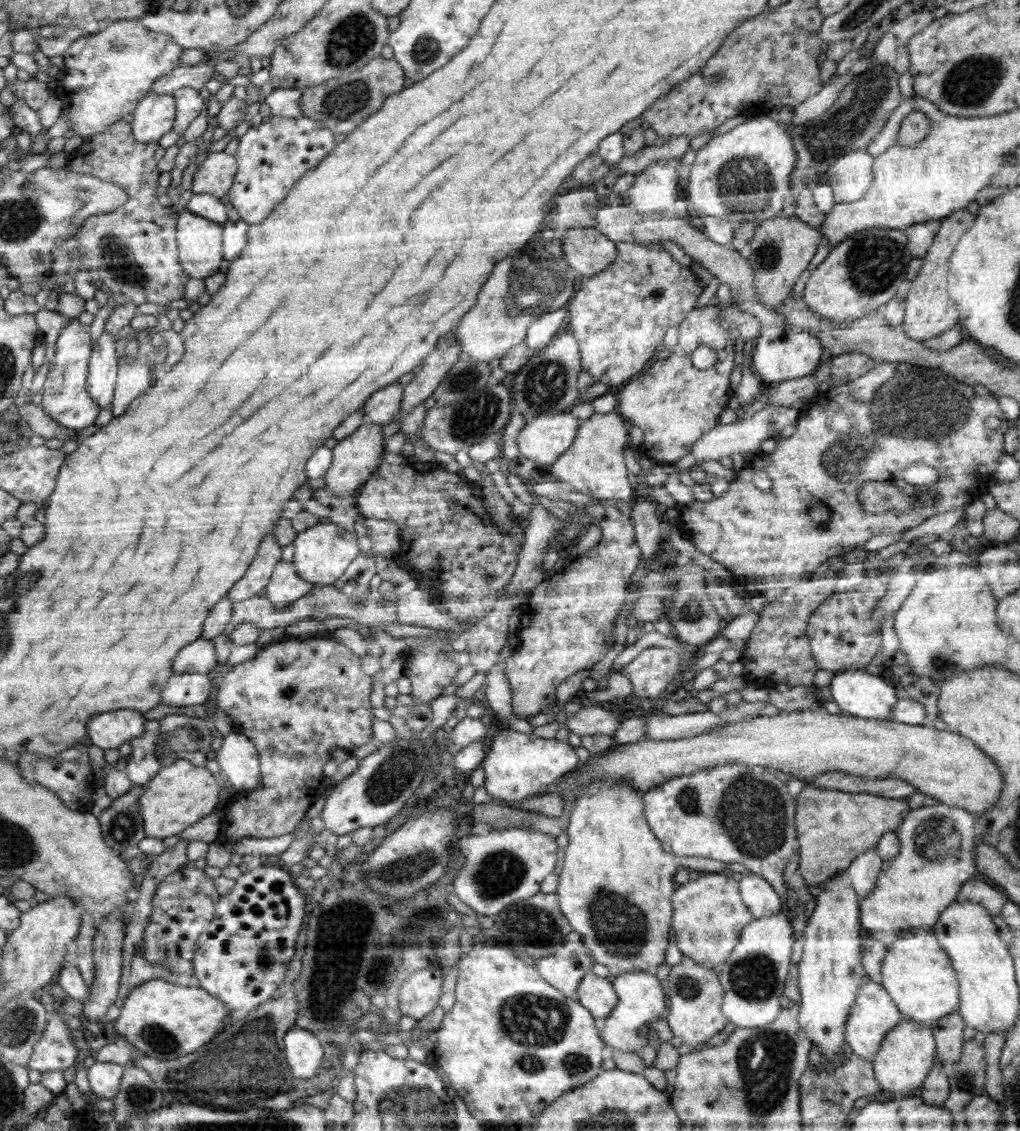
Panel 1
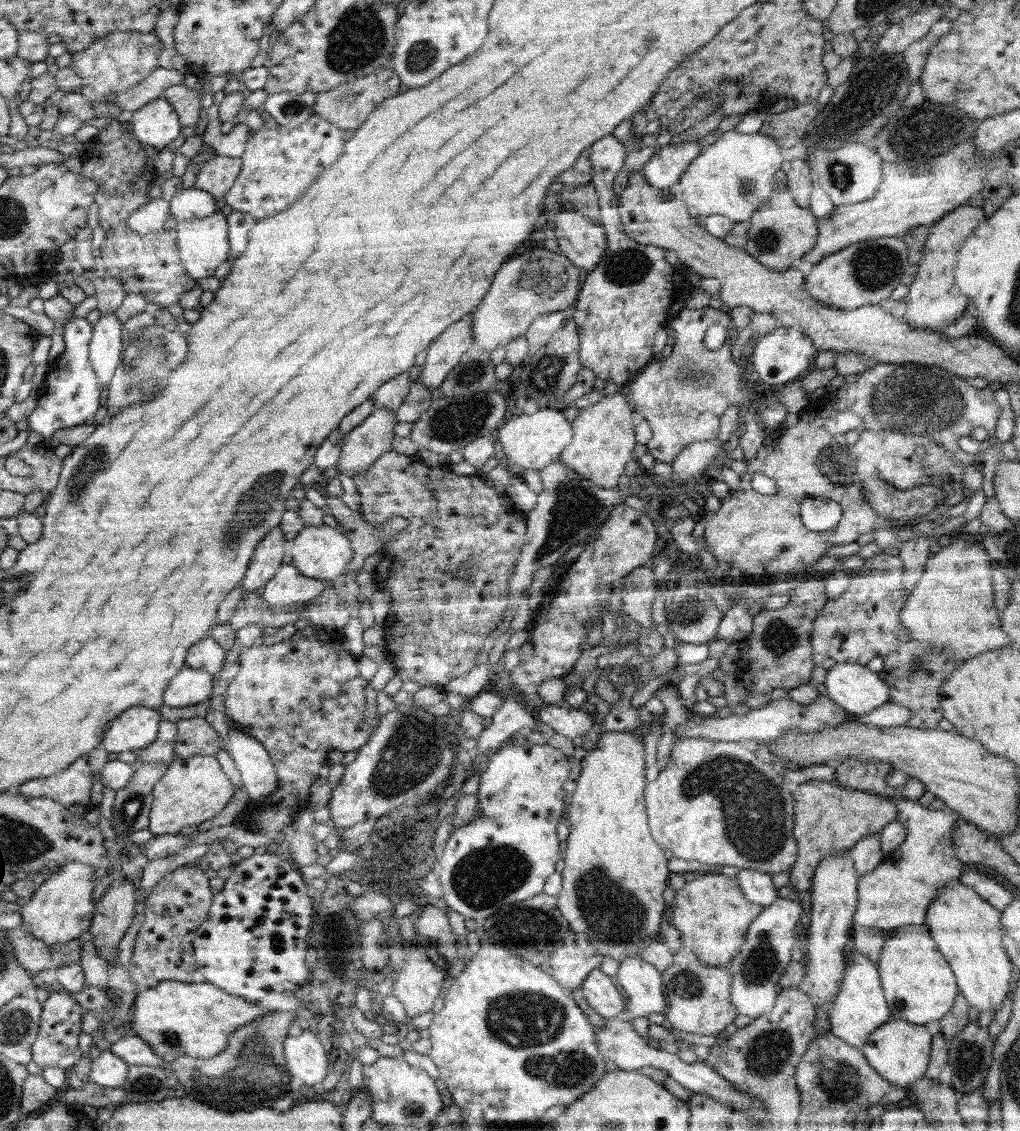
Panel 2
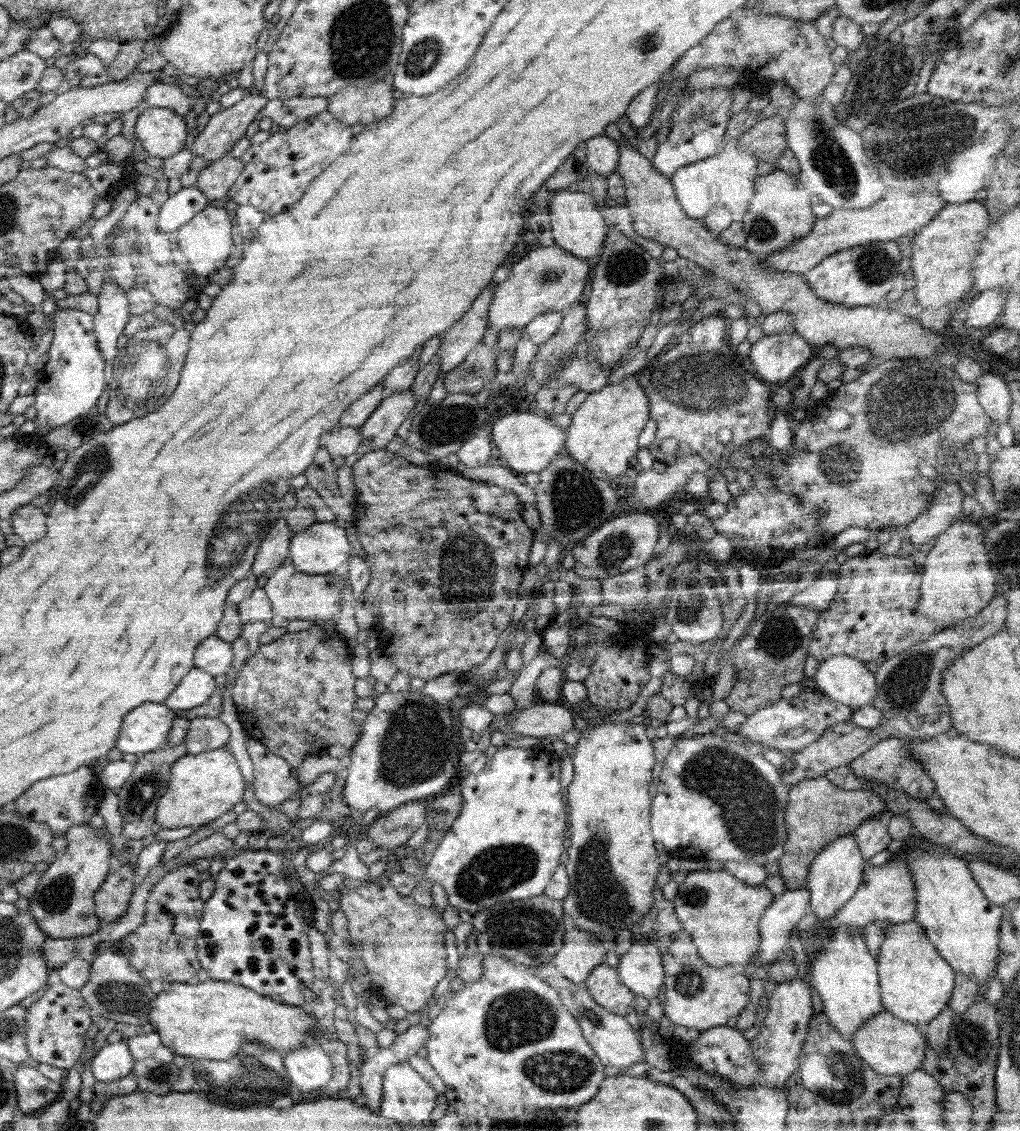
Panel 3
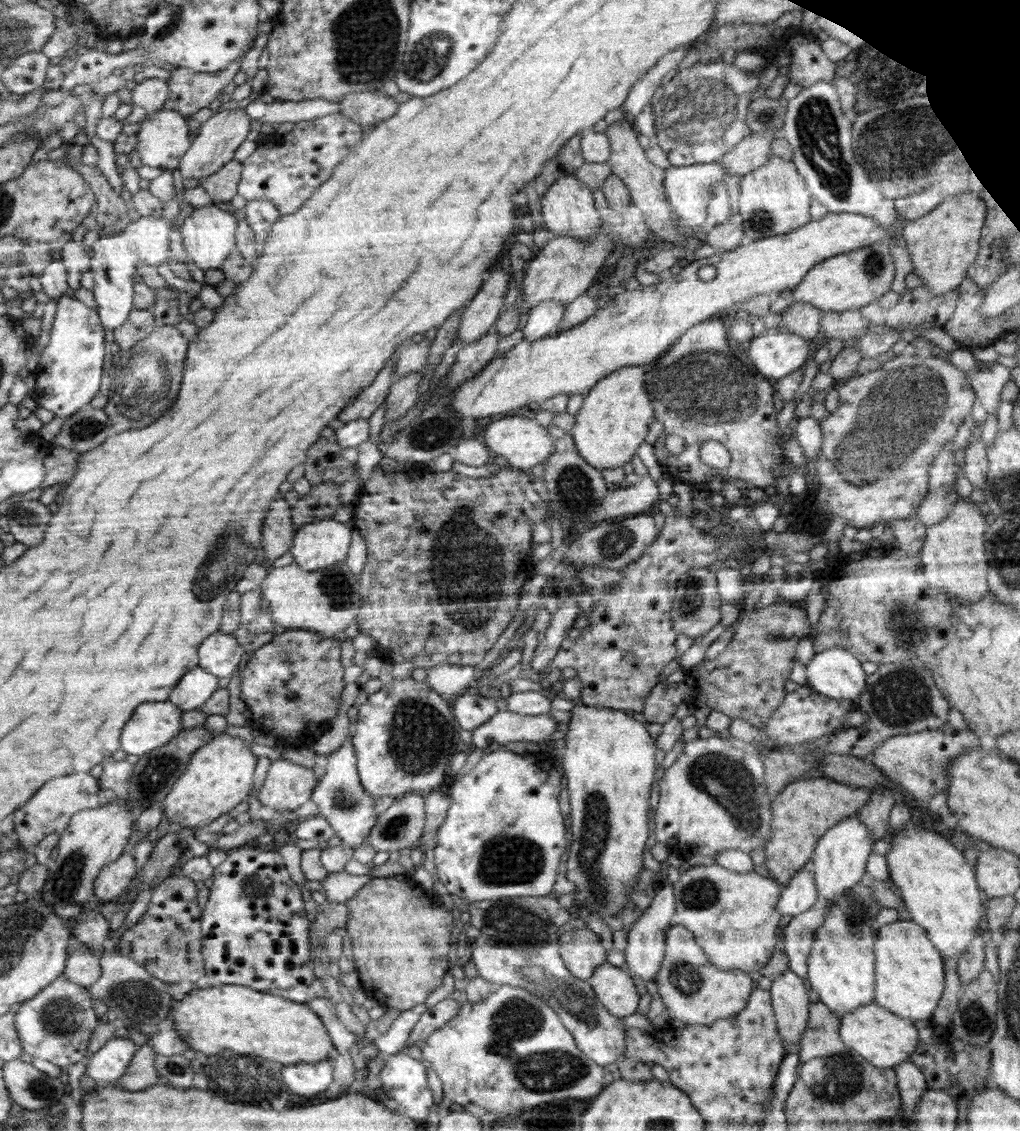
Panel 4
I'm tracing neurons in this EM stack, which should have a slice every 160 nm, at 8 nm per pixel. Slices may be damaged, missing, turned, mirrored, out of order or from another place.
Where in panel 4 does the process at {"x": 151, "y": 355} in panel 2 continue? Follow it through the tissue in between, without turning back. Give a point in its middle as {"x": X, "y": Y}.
{"x": 147, "y": 378}

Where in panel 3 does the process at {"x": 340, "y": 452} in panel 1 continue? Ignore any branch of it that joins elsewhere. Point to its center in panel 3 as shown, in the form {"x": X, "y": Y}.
{"x": 382, "y": 429}

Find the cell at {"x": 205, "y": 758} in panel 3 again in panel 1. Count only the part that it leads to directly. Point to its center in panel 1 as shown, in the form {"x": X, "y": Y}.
{"x": 181, "y": 794}

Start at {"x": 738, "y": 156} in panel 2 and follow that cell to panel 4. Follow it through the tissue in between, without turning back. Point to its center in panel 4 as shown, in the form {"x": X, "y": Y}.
{"x": 689, "y": 189}

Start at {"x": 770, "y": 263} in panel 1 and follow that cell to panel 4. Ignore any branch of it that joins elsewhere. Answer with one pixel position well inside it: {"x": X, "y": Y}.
{"x": 774, "y": 201}

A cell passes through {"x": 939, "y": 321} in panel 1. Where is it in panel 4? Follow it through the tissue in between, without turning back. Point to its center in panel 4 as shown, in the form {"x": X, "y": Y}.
{"x": 943, "y": 245}

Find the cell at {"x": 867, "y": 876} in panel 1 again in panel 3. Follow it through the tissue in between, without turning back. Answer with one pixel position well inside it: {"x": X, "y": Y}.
{"x": 871, "y": 835}

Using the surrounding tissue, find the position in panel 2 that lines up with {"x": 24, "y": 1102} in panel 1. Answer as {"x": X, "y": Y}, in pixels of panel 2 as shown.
{"x": 24, "y": 1102}

